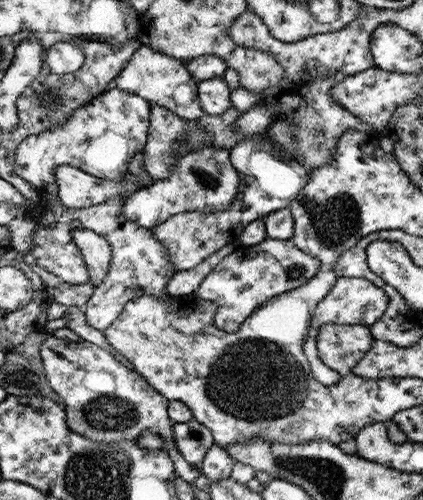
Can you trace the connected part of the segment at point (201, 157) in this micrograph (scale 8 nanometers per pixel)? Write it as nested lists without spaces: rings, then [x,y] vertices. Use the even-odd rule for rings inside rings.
[[[203,146],[179,157],[172,170],[172,176],[131,192],[124,204],[123,216],[152,230],[176,214],[192,213],[197,210],[201,212],[229,210],[236,202],[239,182],[241,178],[230,161],[229,149]]]

